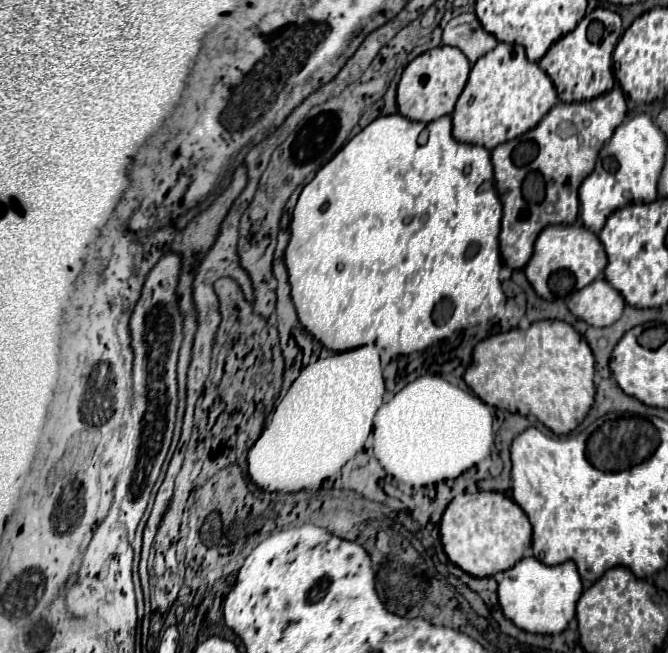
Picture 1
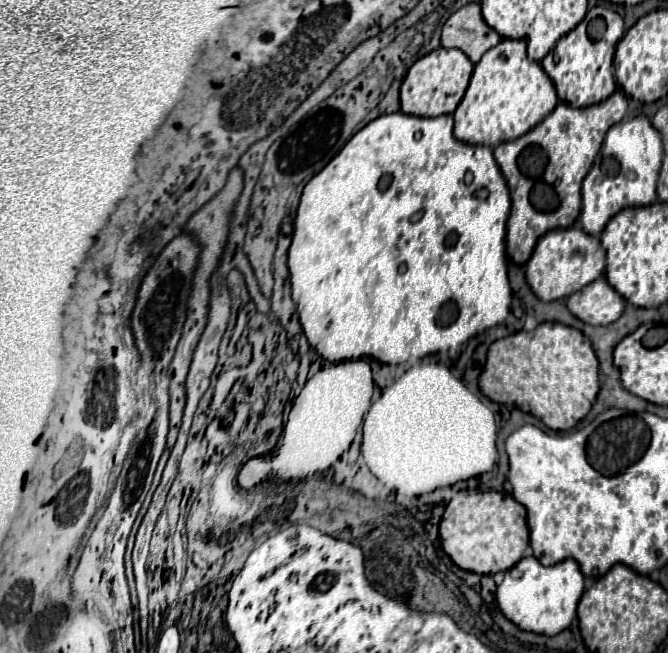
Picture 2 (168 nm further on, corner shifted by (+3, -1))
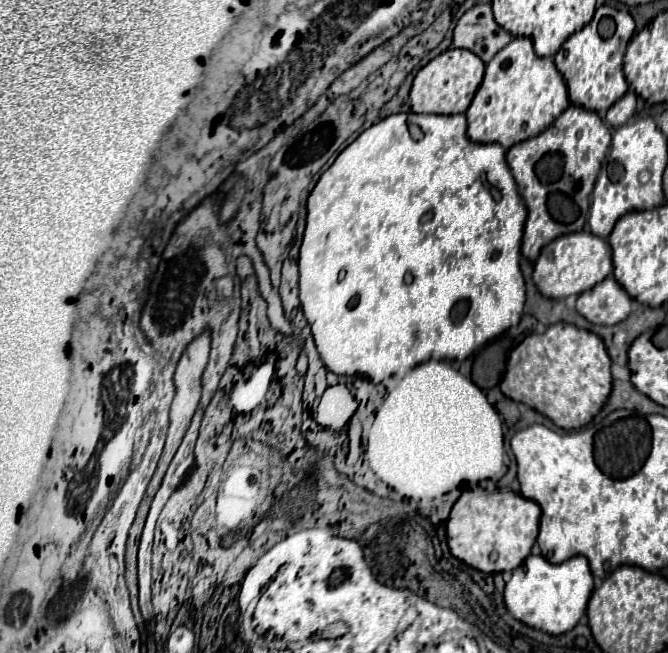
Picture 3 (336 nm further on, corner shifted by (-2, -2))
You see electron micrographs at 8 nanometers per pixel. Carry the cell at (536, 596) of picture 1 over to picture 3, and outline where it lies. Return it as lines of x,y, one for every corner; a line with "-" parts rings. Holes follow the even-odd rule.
528,556
506,582
504,602
508,612
530,628
546,634
564,634
572,630
586,612
588,598
594,590
594,578
584,556
574,556
562,564
550,564
542,556

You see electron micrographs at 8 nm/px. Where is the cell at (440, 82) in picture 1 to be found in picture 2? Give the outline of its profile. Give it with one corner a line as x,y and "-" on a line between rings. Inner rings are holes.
439,47
437,51
431,51
409,69
401,85
401,111
419,117
439,117
453,113
465,95
471,73
473,63
461,49

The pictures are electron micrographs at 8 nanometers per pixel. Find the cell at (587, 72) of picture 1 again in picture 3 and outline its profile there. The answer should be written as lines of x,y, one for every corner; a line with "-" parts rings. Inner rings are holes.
600,6
596,10
596,16
590,20
590,24
574,32
574,36
570,36
562,44
562,48
554,56
554,64
566,80
568,96
572,104
580,104
588,110
602,112
608,110
628,90
622,72
622,62
628,42
634,34
634,28
636,28
634,20
628,12
610,6

